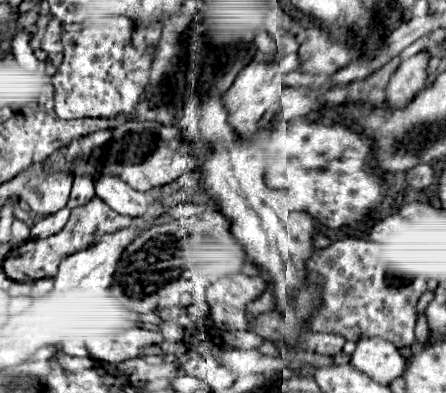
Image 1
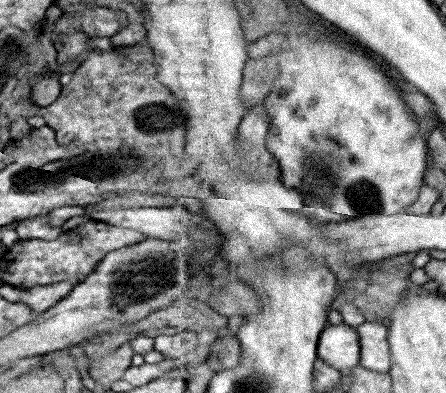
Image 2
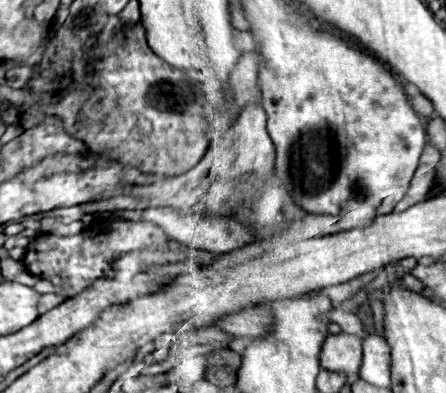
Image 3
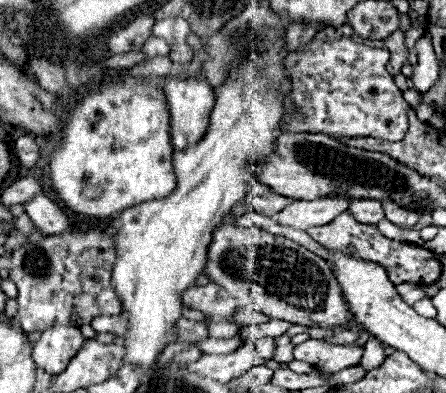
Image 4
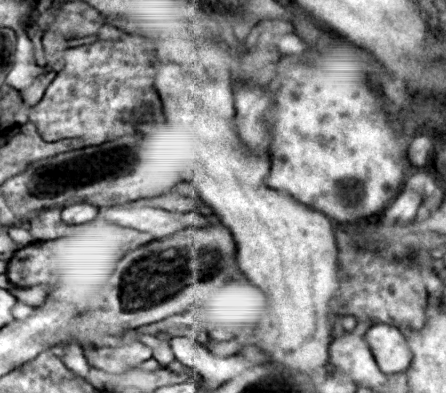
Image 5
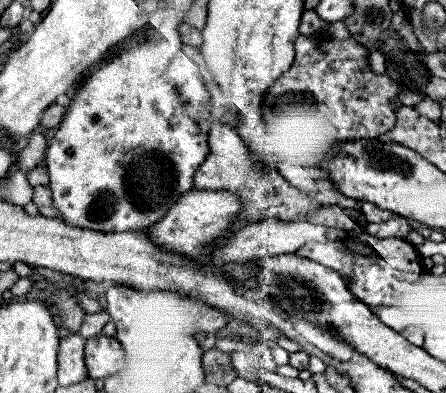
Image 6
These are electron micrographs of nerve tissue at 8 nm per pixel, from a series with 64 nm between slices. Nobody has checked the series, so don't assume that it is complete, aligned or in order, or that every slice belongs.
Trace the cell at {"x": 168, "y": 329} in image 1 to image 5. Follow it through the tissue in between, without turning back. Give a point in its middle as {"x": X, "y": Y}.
{"x": 163, "y": 354}

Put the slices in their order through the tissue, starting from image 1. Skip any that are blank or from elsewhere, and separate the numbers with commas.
1, 4, 5, 2, 6, 3

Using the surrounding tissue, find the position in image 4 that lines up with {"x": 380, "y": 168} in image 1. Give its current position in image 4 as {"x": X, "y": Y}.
{"x": 64, "y": 144}

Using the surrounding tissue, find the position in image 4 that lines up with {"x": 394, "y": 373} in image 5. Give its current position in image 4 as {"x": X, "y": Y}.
{"x": 51, "y": 373}

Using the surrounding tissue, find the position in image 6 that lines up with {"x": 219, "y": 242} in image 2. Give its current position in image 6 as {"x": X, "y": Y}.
{"x": 225, "y": 253}

